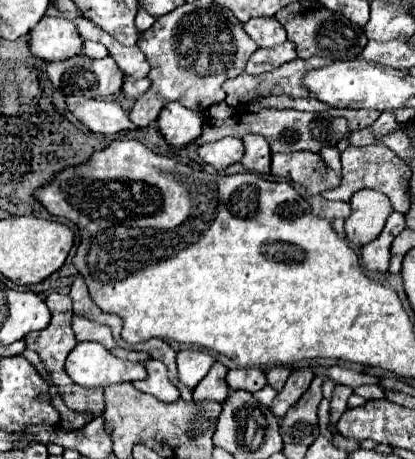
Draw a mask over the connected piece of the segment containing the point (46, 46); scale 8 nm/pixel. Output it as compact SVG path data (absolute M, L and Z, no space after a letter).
M44 16L30 30L30 52L44 62L68 60L82 52L82 38L72 20Z

